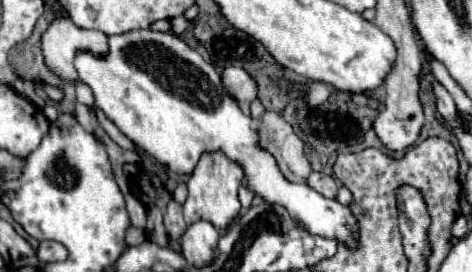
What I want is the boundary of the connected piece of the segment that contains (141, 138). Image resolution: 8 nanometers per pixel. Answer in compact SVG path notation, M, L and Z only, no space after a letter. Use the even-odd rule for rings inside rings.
M131 30L125 34L109 36L107 42L109 42L109 52L103 56L95 56L87 50L79 50L75 54L75 70L79 74L79 80L93 90L95 106L137 148L145 150L155 160L169 166L169 170L179 172L179 174L191 174L203 152L223 150L231 160L243 166L245 176L249 180L249 188L269 204L283 204L297 226L301 226L309 234L337 238L339 242L345 242L349 248L357 244L355 242L357 224L355 224L355 218L351 216L351 210L339 204L337 200L329 200L321 196L307 184L293 184L283 178L273 156L257 146L259 136L257 136L257 130L251 128L251 118L241 112L237 102L227 92L223 92L221 76L181 38L173 34L165 34L165 32L153 32L153 30Z

